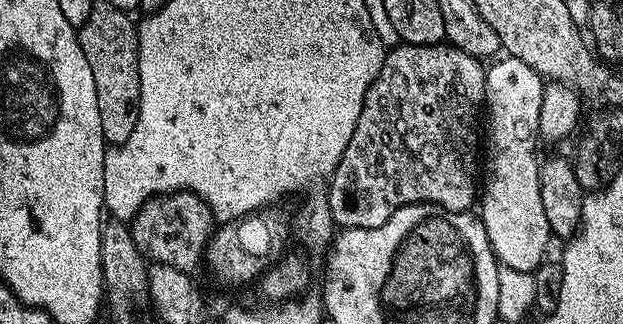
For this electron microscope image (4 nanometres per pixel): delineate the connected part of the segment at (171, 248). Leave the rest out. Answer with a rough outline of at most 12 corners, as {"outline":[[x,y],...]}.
{"outline":[[195,192],[149,197],[128,227],[147,261],[193,273],[216,231]]}

